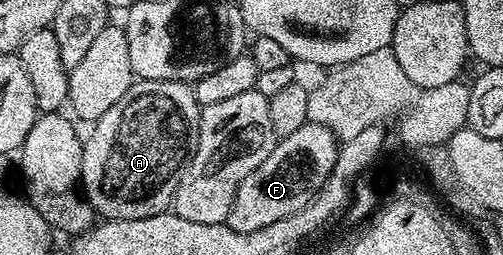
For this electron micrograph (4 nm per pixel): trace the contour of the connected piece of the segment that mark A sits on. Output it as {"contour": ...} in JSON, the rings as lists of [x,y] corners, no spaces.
{"contour":[[[136,80],[126,96],[122,96],[122,100],[118,100],[118,104],[114,104],[106,116],[95,122],[91,127],[92,135],[85,137],[82,142],[84,154],[78,163],[78,174],[88,205],[101,219],[152,218],[171,207],[172,197],[180,183],[180,173],[196,151],[201,109],[200,103],[196,101],[195,89],[189,83]]]}

